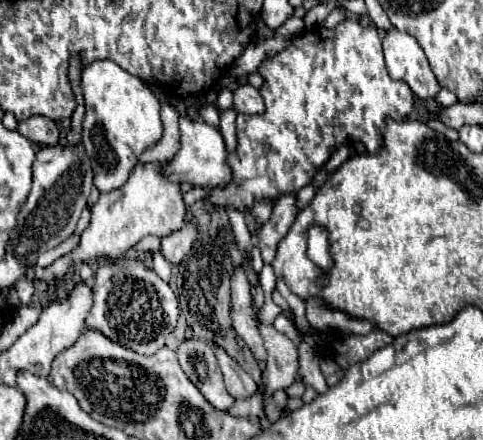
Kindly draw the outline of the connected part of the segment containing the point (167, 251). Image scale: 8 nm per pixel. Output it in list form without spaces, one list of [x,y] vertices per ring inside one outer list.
[[[193,219],[187,223],[185,229],[177,231],[169,237],[163,237],[161,239],[161,255],[165,257],[165,261],[179,263],[191,251],[191,245],[195,245],[197,235],[199,235],[199,227],[197,227],[197,221]]]

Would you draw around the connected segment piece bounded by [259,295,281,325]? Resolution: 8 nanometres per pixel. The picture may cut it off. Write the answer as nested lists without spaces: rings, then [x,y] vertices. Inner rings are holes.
[[[269,295],[269,297],[265,297],[265,305],[263,305],[263,309],[259,311],[261,325],[271,325],[271,323],[273,323],[273,319],[275,319],[277,315],[281,315],[281,309],[273,303],[271,295]]]

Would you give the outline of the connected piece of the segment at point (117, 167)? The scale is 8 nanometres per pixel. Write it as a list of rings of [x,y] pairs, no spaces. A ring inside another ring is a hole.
[[[109,59],[87,65],[81,75],[81,87],[85,95],[83,147],[91,161],[95,187],[101,193],[107,193],[119,189],[119,185],[125,185],[129,173],[139,161],[139,155],[161,141],[161,105],[139,77],[123,71]]]

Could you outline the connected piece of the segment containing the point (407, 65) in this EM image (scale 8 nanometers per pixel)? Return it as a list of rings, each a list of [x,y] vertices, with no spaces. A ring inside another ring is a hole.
[[[389,29],[383,37],[383,53],[391,79],[405,81],[421,99],[431,99],[439,93],[441,87],[437,85],[433,71],[429,65],[421,65],[427,61],[427,57],[411,35]]]

